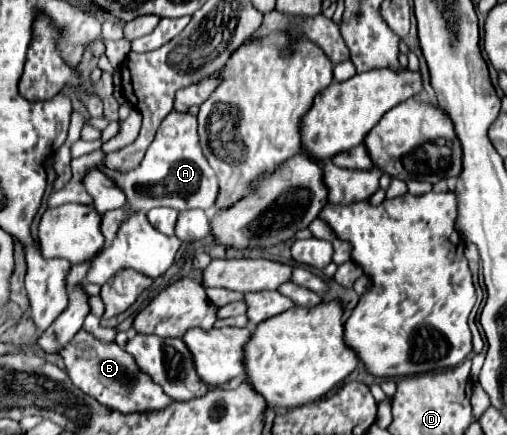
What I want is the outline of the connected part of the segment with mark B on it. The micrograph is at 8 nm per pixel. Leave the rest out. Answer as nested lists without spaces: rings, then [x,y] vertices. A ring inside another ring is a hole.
[[[79,331],[61,351],[65,361],[67,375],[71,381],[87,395],[95,397],[101,405],[107,405],[113,411],[143,411],[143,409],[161,409],[171,403],[171,397],[159,389],[145,373],[139,373],[133,357],[127,355],[117,343],[103,343],[93,335]]]

